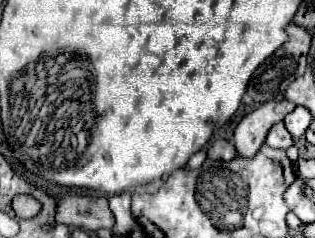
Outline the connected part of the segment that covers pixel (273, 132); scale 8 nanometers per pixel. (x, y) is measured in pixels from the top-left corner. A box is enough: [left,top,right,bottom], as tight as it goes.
[266,123,292,149]

